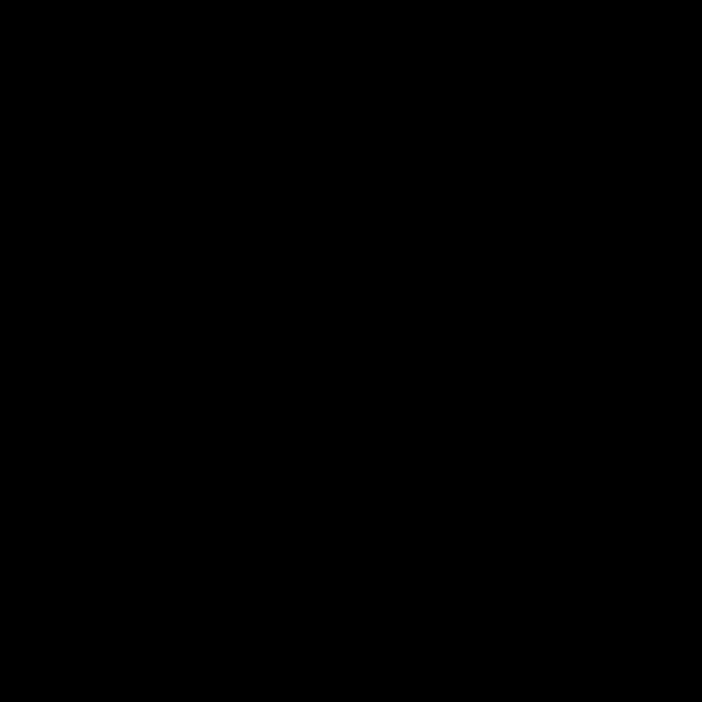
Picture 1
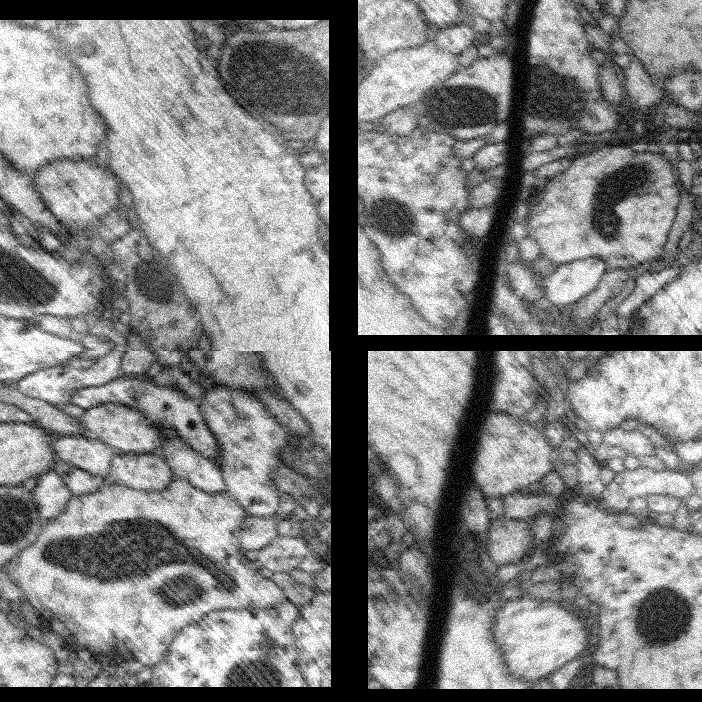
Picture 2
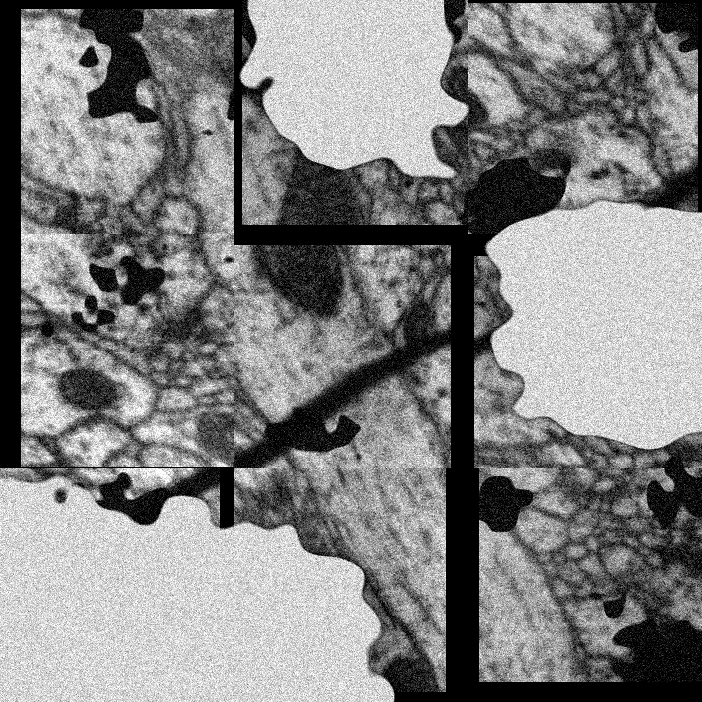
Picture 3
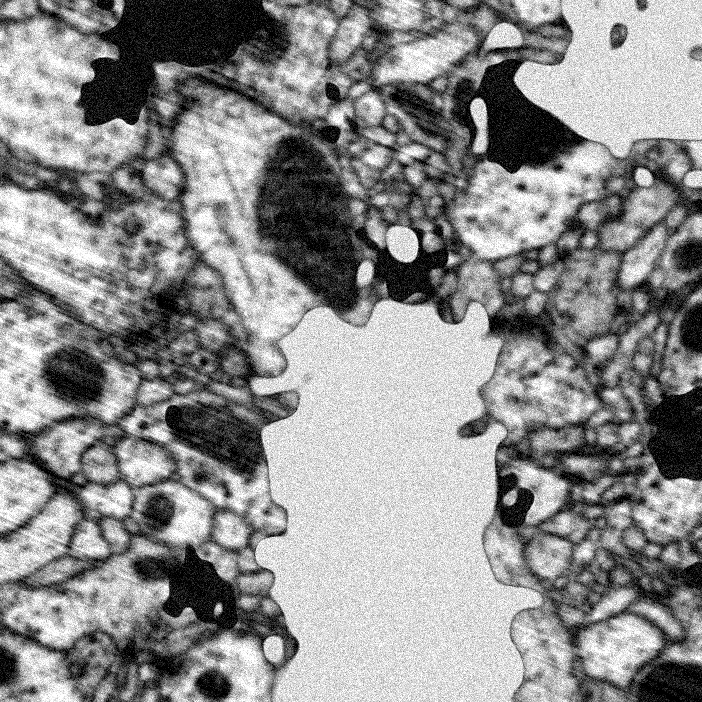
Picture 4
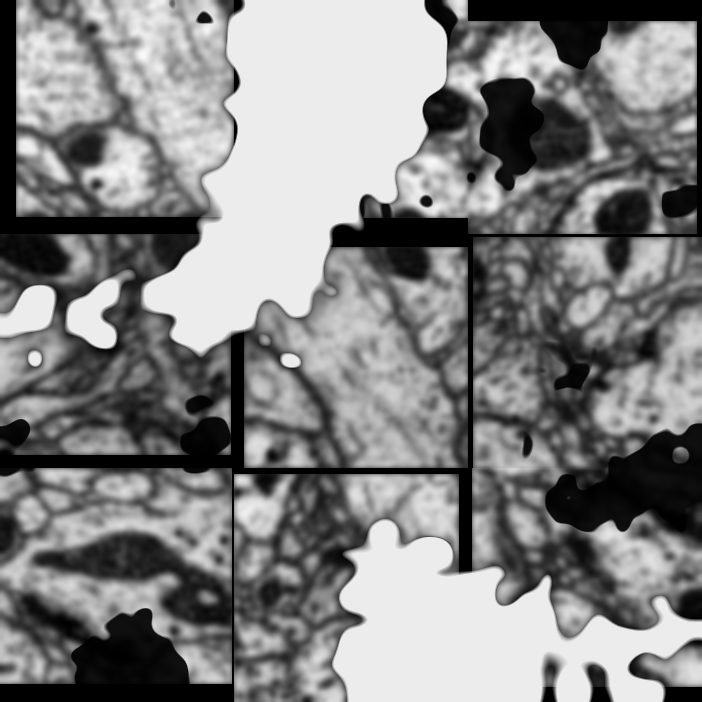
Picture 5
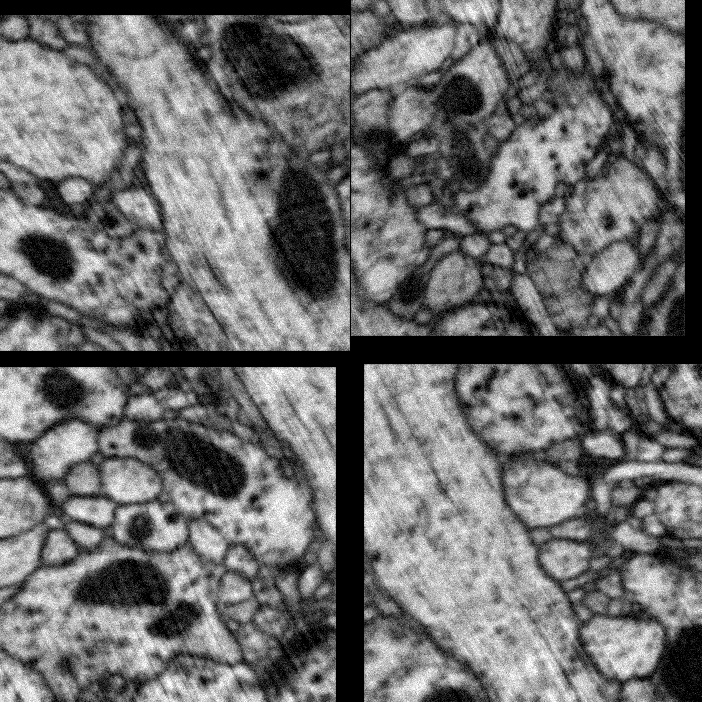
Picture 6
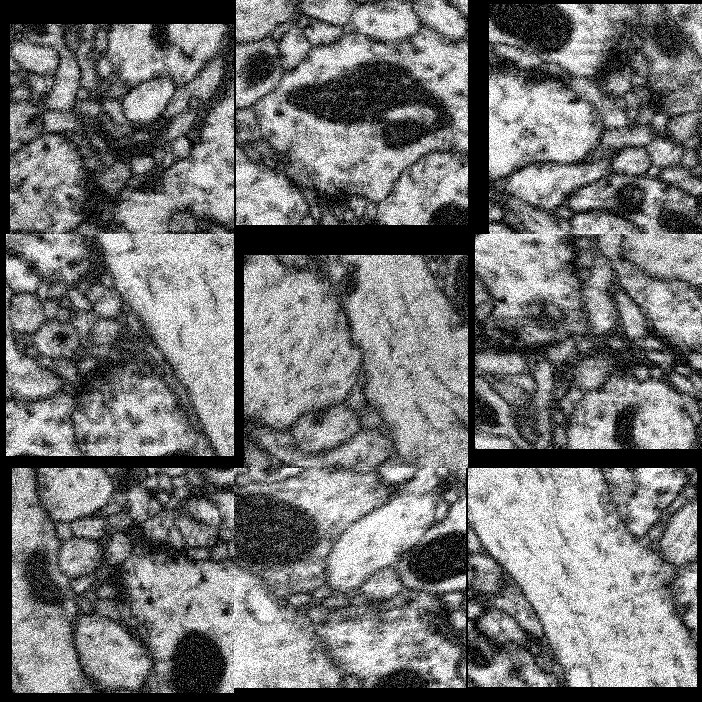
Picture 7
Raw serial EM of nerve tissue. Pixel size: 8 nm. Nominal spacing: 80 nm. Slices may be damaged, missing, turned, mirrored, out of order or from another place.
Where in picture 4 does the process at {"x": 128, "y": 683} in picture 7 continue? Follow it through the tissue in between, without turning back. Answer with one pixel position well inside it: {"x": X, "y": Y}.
{"x": 613, "y": 651}

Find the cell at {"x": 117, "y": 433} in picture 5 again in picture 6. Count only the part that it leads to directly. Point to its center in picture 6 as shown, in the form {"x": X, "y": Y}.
{"x": 128, "y": 482}

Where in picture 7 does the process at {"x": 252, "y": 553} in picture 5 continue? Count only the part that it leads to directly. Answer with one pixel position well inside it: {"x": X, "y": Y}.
{"x": 27, "y": 312}

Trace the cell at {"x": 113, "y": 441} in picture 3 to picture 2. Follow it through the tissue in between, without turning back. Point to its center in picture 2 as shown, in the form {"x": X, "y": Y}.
{"x": 53, "y": 385}

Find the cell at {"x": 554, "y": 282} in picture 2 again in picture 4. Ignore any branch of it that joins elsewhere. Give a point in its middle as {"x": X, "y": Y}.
{"x": 637, "y": 265}

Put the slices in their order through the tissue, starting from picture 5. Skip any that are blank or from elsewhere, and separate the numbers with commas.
5, 2, 7, 6, 3, 4

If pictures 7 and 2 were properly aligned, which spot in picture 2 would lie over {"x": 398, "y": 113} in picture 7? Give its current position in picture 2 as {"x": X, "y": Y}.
{"x": 171, "y": 570}

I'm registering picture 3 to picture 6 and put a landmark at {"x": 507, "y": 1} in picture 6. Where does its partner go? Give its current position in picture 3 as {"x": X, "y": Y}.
{"x": 515, "y": 28}

